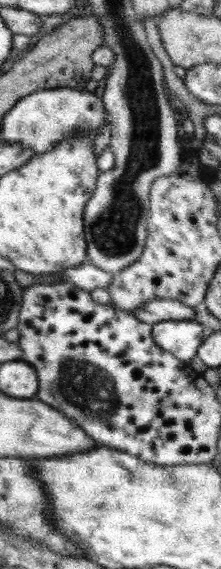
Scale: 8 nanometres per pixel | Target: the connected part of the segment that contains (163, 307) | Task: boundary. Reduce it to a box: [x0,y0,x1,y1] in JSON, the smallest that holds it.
[133,298,197,326]

